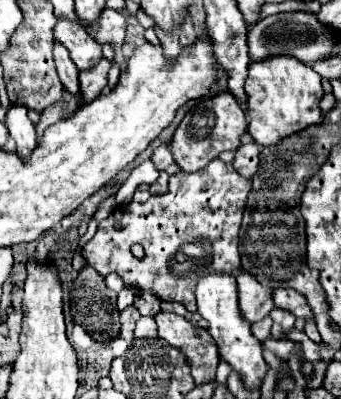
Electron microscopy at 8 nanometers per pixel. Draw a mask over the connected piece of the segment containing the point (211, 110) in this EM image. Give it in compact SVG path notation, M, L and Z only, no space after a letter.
M219 92L213 98L205 100L201 106L193 106L185 112L185 118L177 126L173 140L171 140L173 158L185 172L201 170L213 158L217 158L219 152L237 150L237 146L241 144L239 138L245 130L247 130L247 118L237 98L231 92Z

